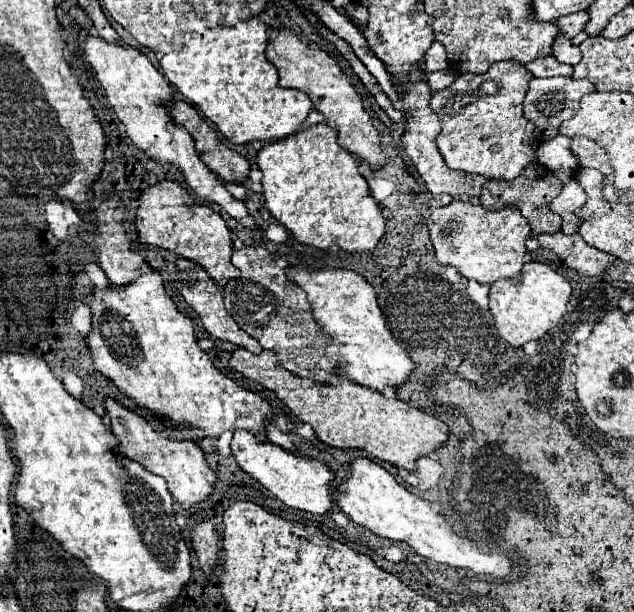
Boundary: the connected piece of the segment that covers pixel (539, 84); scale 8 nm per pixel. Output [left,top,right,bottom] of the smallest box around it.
[524,77,594,139]

